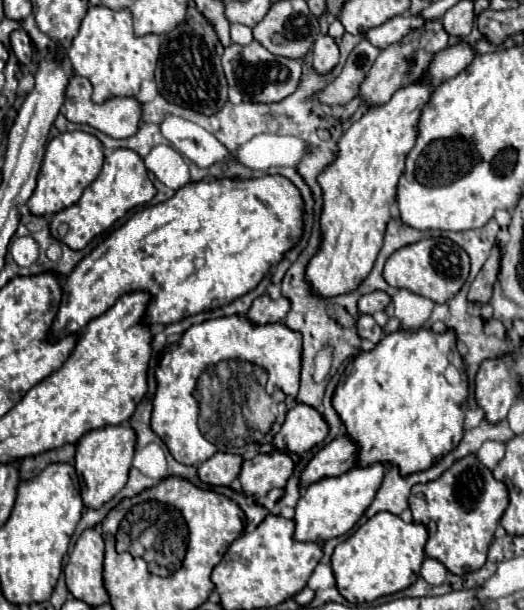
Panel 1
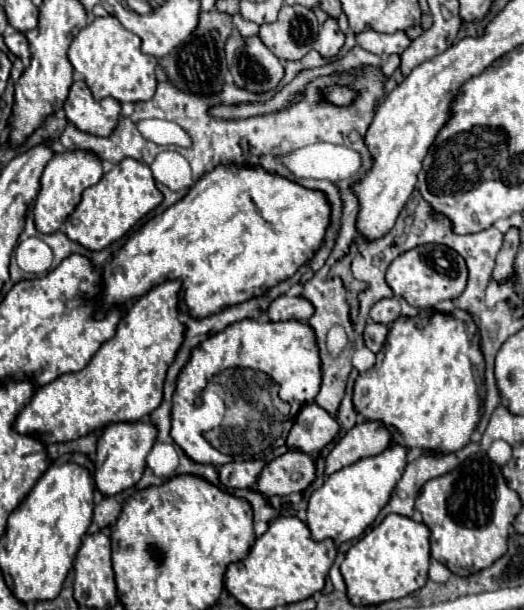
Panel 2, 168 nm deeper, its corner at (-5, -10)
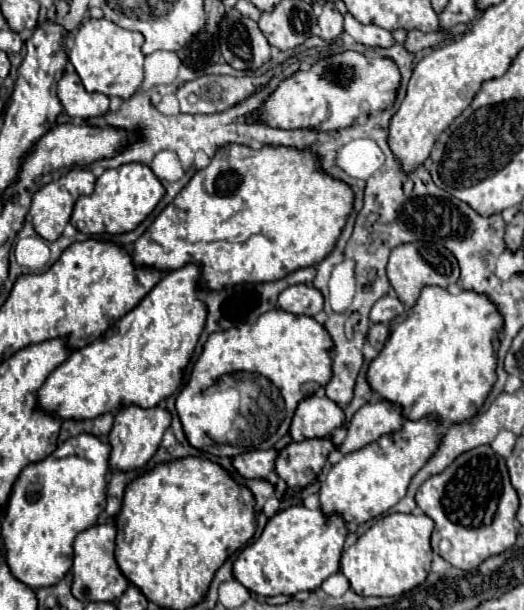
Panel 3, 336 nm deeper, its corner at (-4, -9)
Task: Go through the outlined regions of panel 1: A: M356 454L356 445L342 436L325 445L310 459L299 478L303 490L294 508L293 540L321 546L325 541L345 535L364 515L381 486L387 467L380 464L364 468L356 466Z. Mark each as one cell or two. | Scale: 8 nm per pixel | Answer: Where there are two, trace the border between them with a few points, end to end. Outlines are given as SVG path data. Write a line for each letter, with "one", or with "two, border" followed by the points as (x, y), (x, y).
A: two, border (355, 466), (338, 476), (324, 477), (320, 481), (314, 481), (303, 489)

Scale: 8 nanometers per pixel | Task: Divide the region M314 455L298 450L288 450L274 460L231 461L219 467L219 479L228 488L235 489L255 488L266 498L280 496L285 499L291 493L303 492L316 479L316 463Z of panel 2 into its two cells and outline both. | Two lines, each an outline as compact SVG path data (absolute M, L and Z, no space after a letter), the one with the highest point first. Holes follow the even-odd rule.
M288 450L274 460L267 461L255 484L255 490L266 498L277 495L283 500L291 493L303 492L316 479L314 461L314 455Z
M266 460L231 461L219 467L219 479L228 491L255 488L266 465Z

